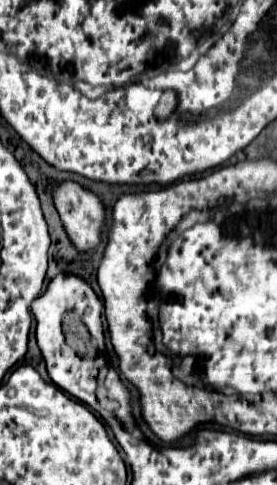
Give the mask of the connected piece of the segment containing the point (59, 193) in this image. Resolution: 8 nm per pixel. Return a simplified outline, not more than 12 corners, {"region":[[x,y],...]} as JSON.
{"region":[[74,181],[52,199],[78,253],[102,243],[106,207]]}

